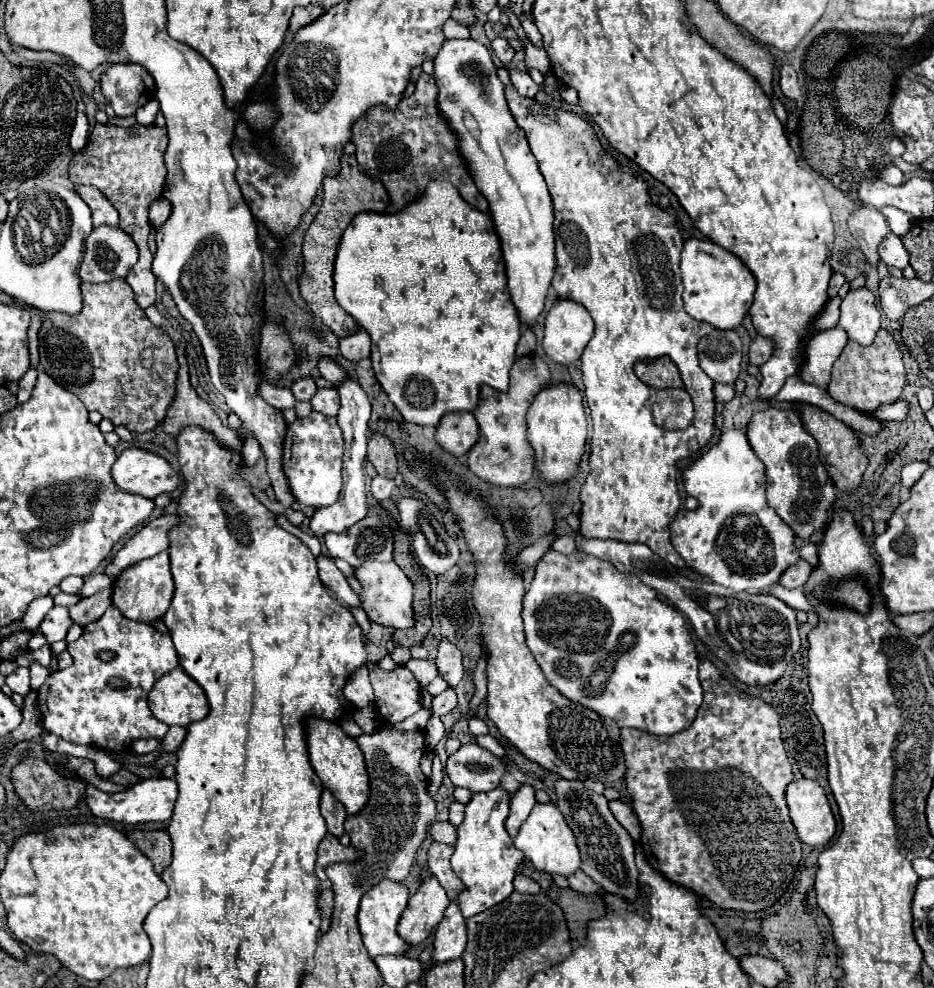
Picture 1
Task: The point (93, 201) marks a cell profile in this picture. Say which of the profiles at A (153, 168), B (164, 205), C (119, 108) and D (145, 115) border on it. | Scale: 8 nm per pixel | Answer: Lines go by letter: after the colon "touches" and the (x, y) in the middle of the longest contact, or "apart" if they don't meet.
A: touches (105, 196)
B: apart
C: apart
D: apart

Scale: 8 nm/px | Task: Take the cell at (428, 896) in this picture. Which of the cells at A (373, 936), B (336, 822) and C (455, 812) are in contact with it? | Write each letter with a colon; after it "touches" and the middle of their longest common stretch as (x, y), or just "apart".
A: touches (398, 924)
B: apart
C: apart

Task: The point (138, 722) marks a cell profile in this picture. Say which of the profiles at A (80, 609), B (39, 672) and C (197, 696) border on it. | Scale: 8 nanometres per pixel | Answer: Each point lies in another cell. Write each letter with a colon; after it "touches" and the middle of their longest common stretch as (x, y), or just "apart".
A: touches (99, 617)
B: touches (43, 683)
C: touches (148, 702)

